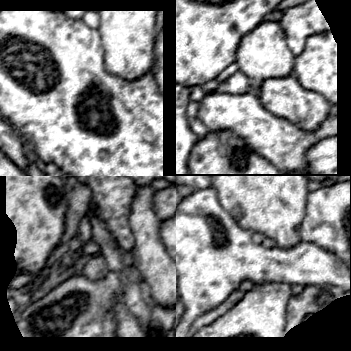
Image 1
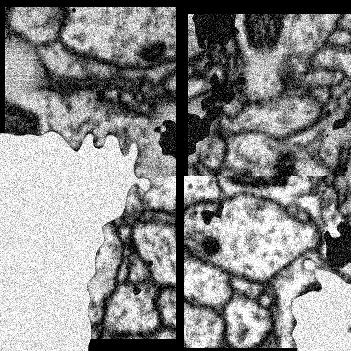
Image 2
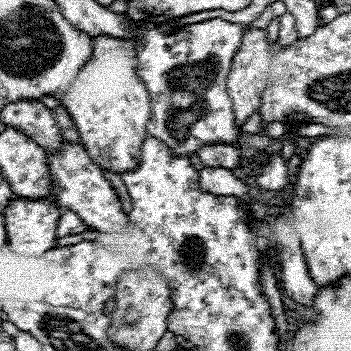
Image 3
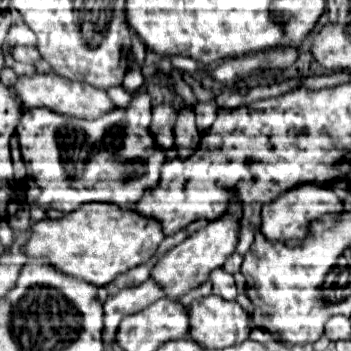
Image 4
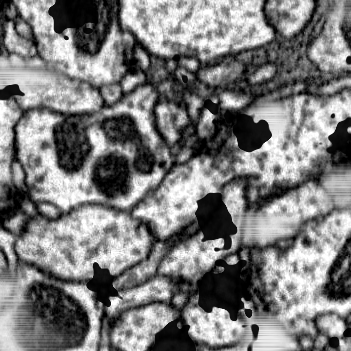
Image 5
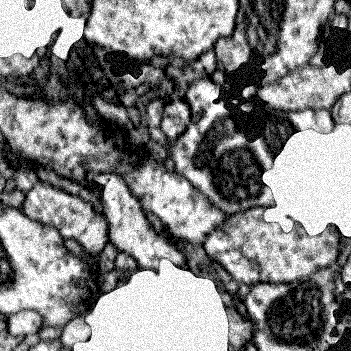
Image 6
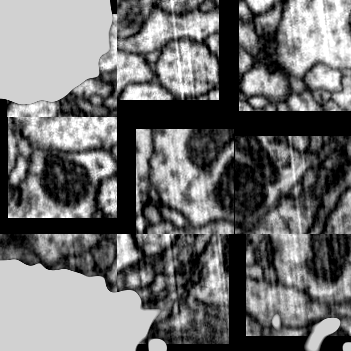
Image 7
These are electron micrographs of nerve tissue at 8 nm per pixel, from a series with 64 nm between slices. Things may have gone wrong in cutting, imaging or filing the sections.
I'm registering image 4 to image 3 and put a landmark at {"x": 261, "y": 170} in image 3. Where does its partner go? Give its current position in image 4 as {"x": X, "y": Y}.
{"x": 172, "y": 90}

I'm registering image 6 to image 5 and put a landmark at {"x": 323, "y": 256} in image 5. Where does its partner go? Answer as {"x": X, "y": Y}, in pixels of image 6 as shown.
{"x": 27, "y": 256}

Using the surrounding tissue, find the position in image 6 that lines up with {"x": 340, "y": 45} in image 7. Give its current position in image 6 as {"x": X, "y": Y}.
{"x": 15, "y": 285}

